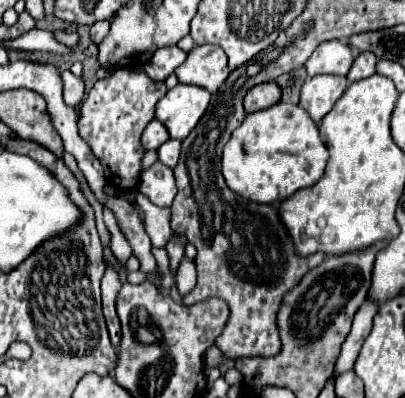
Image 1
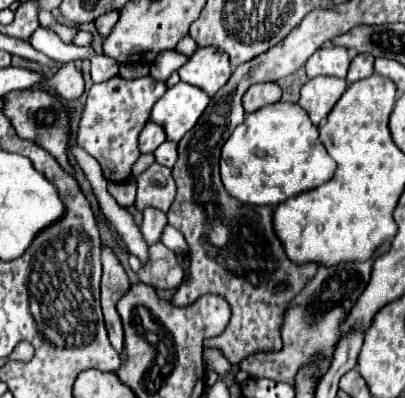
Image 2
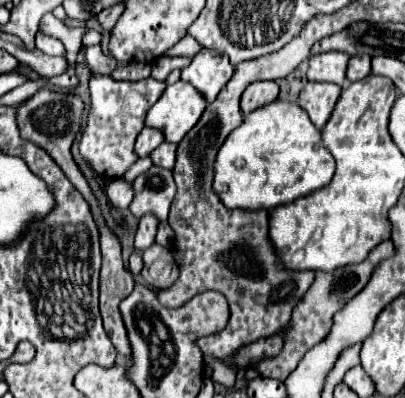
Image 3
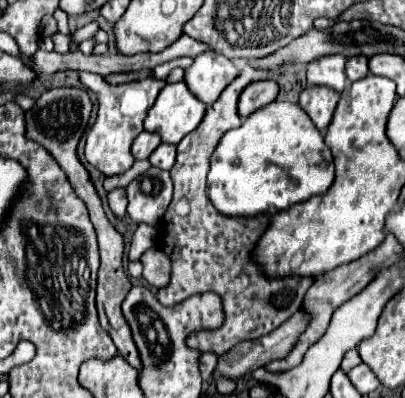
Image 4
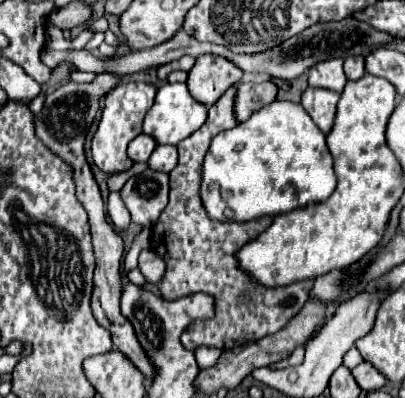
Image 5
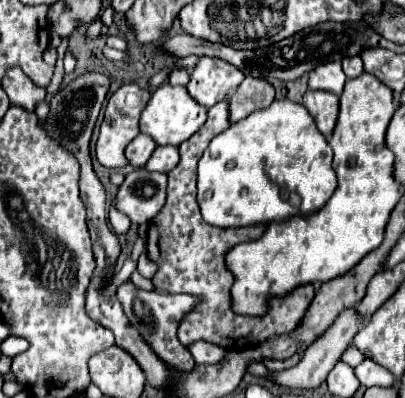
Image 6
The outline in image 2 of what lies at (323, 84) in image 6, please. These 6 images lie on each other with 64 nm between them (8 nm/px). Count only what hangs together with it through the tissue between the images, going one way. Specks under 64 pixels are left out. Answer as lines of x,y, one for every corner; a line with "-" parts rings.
334,44
322,46
304,64
308,78
316,78
316,76
346,78
348,66
350,66
350,52
344,46
334,46

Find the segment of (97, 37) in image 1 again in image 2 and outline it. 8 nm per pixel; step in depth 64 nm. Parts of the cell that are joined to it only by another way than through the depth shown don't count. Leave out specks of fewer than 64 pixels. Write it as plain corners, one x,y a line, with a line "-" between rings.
110,12
108,16
100,16
100,20
96,20
96,22
94,22
94,24
96,24
96,30
98,30
98,34
106,38
106,36
110,34
112,26
116,24
116,20
118,20
118,12

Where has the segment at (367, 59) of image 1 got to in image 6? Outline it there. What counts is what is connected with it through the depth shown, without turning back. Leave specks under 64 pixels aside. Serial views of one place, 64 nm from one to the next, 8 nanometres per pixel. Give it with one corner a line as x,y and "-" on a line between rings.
360,56
344,58
344,60
342,60
342,66
344,66
344,74
346,74
348,78
356,78
356,76
360,76
360,74
364,72
364,68
362,68
362,58
360,58

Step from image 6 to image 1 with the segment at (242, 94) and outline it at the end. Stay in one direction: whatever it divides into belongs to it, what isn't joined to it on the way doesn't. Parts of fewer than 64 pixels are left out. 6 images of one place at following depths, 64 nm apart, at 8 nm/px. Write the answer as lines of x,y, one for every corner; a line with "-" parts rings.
264,82
248,90
244,98
244,108
246,112
258,112
264,108
274,106
280,100
280,86
276,82

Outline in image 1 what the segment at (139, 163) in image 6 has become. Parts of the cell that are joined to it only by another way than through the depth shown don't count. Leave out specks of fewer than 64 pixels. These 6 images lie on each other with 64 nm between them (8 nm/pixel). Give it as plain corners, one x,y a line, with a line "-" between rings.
152,120
142,134
142,146
146,150
158,150
168,138
170,138
170,134
168,134
166,126
160,120

